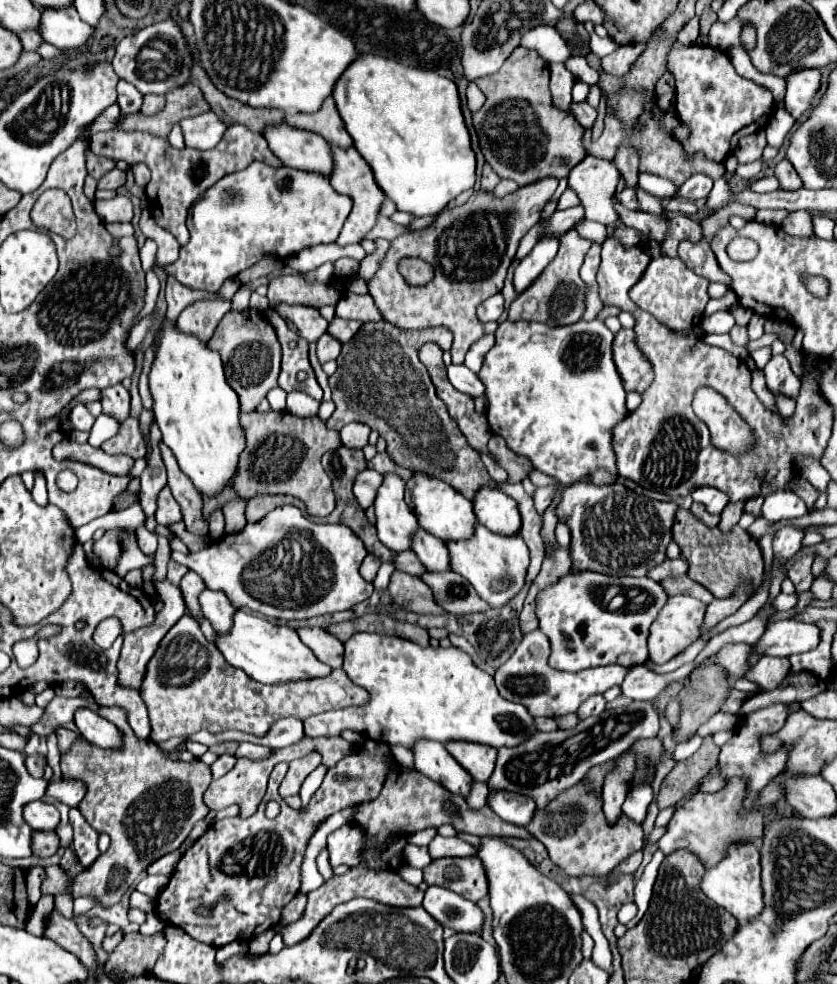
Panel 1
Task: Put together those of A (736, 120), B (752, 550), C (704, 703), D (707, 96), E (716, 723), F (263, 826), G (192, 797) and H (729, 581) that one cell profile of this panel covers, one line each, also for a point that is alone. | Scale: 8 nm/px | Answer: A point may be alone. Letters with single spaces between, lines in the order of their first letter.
A D
B H
C
E
F
G

